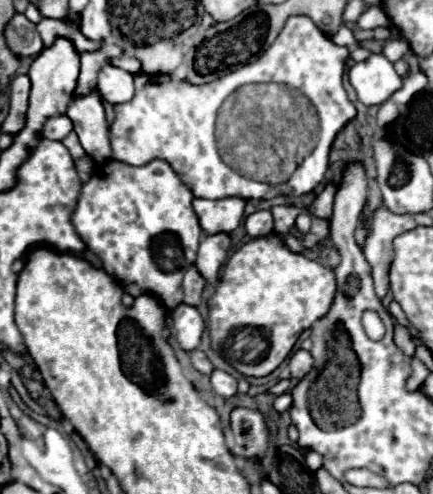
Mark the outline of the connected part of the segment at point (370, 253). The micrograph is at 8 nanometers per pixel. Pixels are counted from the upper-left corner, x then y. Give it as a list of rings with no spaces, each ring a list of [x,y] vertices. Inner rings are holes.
[[[385,205],[377,207],[371,215],[369,223],[369,233],[363,245],[365,259],[369,261],[373,269],[373,283],[375,283],[375,293],[379,299],[383,299],[389,291],[389,267],[393,261],[393,247],[391,241],[417,227],[413,215],[397,215],[385,209]]]

